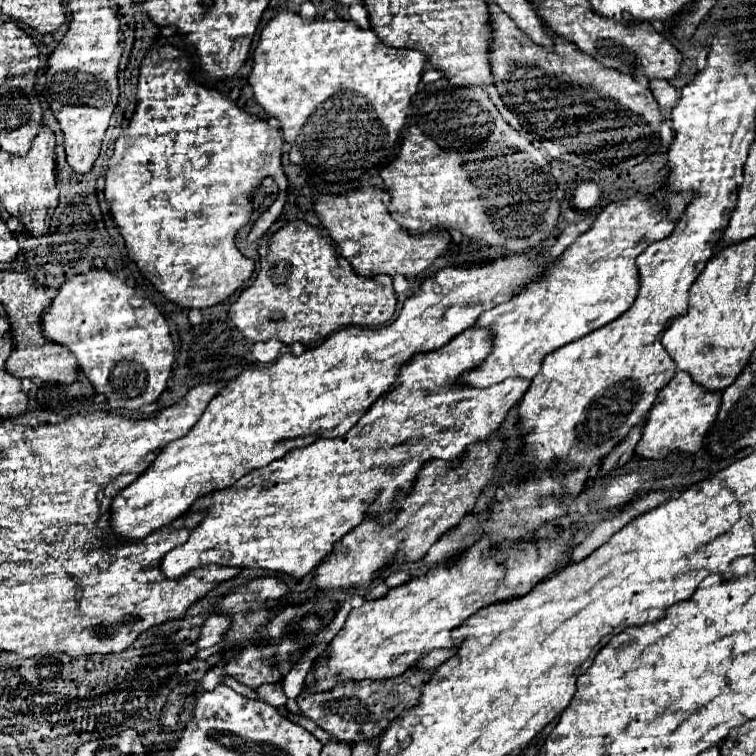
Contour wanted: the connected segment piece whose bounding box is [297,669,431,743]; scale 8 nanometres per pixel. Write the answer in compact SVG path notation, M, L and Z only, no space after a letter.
M407 669L403 675L391 679L347 681L341 687L337 685L323 693L309 693L305 689L297 697L297 705L301 715L315 721L329 735L335 735L335 739L349 743L367 741L371 737L379 737L391 719L395 719L403 709L409 709L417 703L419 689L429 677L431 677L429 671Z

